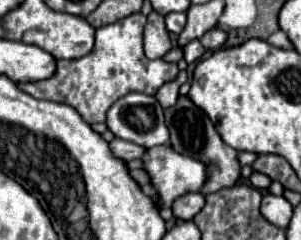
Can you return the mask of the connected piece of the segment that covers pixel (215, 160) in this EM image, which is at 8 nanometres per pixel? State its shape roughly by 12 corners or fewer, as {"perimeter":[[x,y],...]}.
{"perimeter":[[188,97],[164,111],[176,153],[206,165],[202,195],[240,179],[238,151]]}

